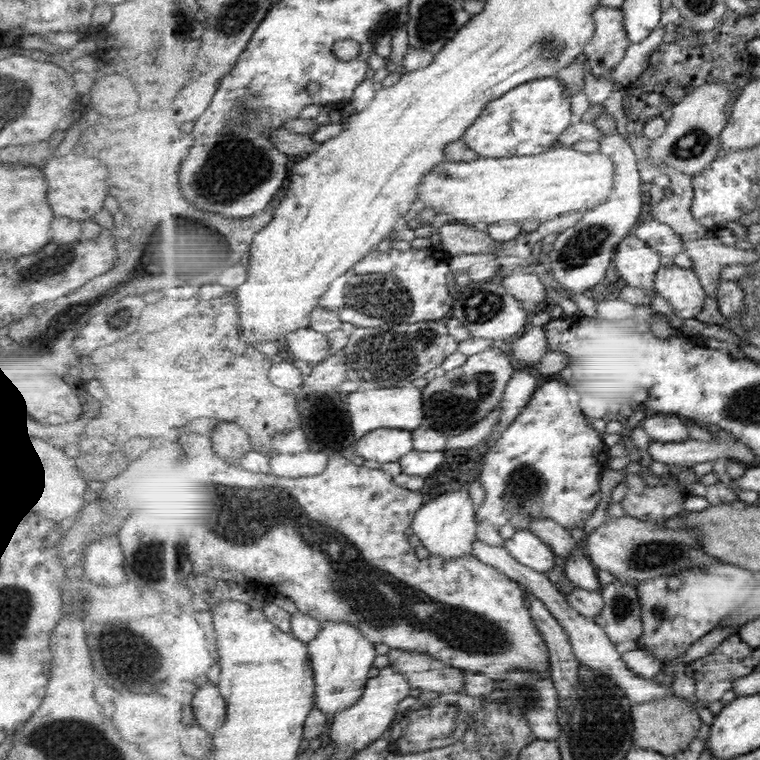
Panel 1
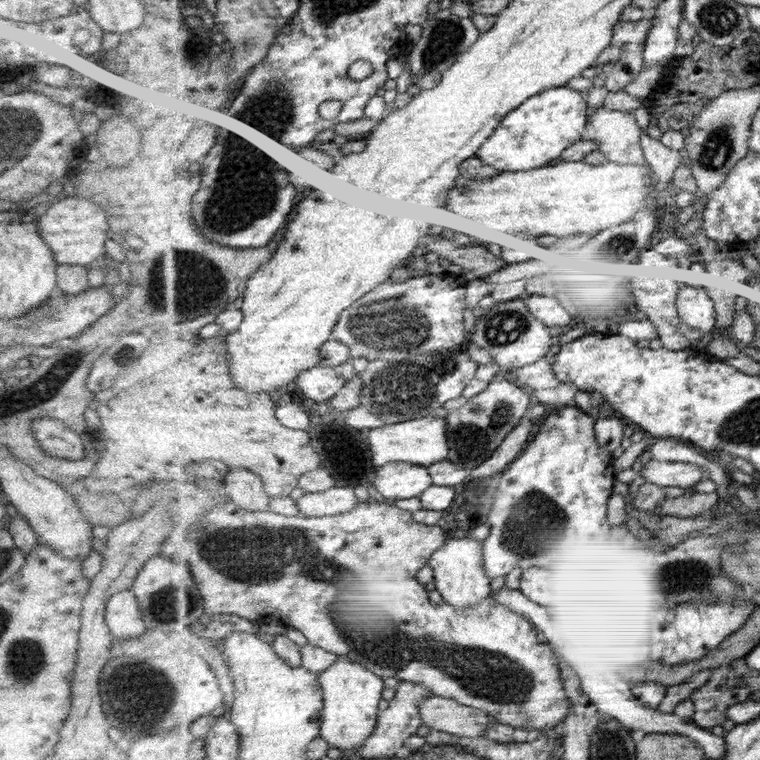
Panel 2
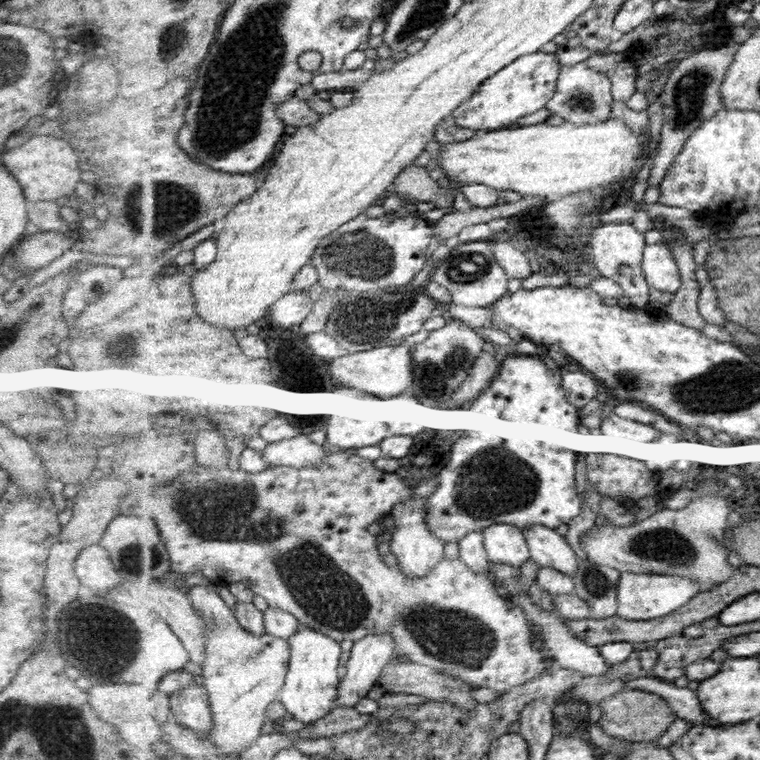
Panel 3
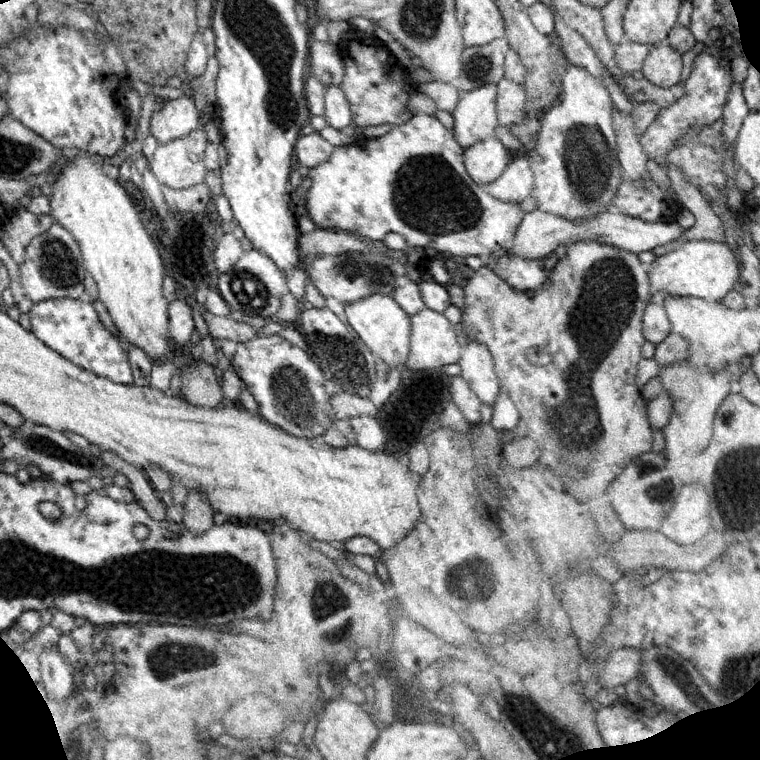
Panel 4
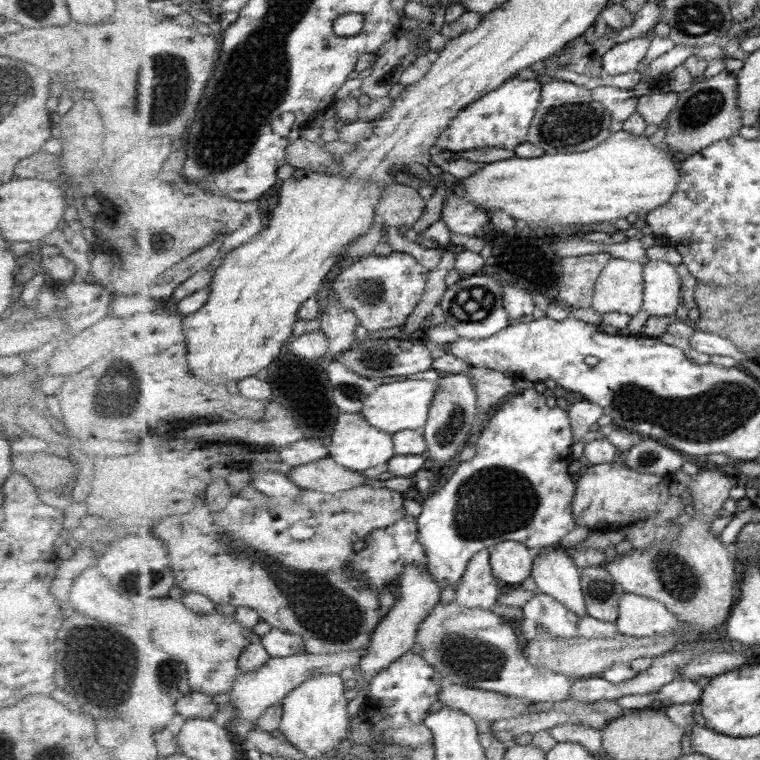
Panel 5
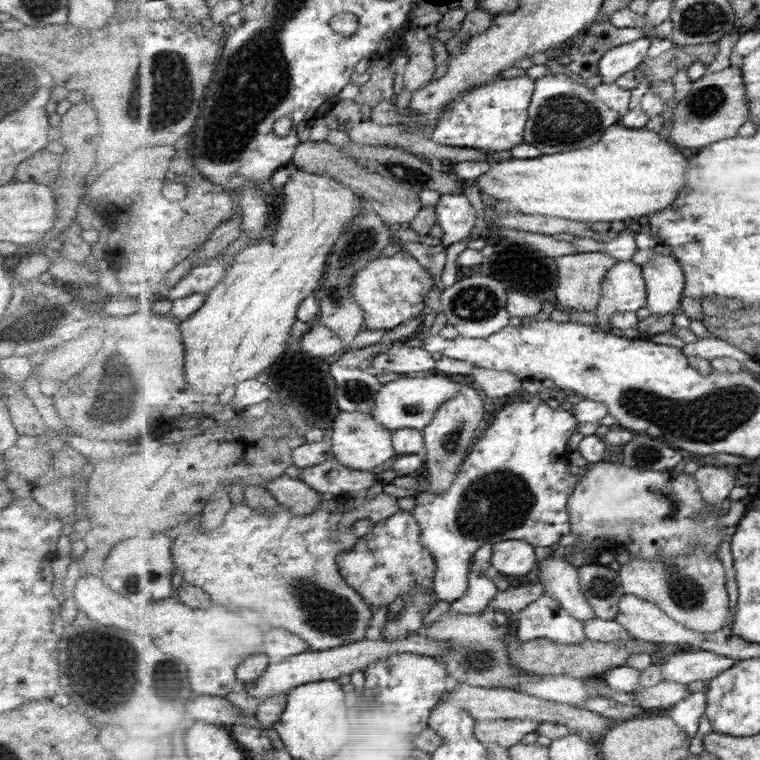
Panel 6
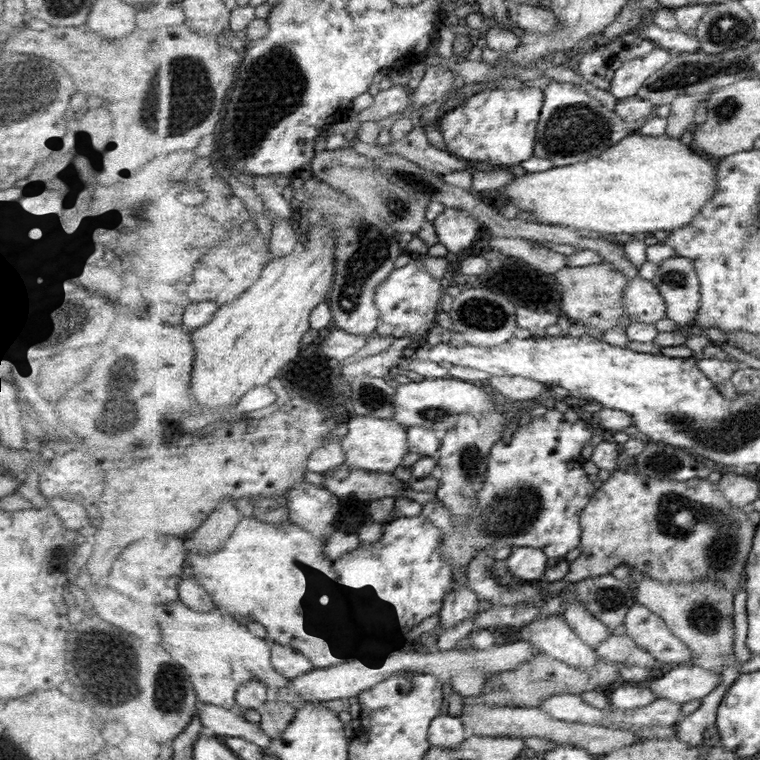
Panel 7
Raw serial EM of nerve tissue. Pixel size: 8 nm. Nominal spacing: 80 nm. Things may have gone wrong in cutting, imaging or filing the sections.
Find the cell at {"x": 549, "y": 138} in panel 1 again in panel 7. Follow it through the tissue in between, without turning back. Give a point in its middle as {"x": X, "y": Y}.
{"x": 499, "y": 127}

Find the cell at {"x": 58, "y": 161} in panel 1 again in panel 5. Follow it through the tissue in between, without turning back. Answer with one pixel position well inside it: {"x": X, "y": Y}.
{"x": 24, "y": 210}

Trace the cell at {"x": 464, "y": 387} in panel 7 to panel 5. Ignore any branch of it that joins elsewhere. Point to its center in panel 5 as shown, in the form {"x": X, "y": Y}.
{"x": 402, "y": 406}

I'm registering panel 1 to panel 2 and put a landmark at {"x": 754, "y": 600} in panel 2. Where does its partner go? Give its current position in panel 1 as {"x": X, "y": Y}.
{"x": 751, "y": 576}

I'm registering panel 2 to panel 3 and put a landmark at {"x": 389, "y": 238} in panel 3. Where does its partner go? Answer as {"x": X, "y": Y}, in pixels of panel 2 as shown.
{"x": 423, "y": 304}

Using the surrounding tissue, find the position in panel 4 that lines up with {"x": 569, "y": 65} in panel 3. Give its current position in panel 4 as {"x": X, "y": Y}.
{"x": 33, "y": 288}

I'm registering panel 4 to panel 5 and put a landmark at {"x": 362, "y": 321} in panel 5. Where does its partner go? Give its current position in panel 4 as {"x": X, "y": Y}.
{"x": 316, "y": 384}

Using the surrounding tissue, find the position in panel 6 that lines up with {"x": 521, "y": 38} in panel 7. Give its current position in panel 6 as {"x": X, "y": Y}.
{"x": 504, "y": 25}

